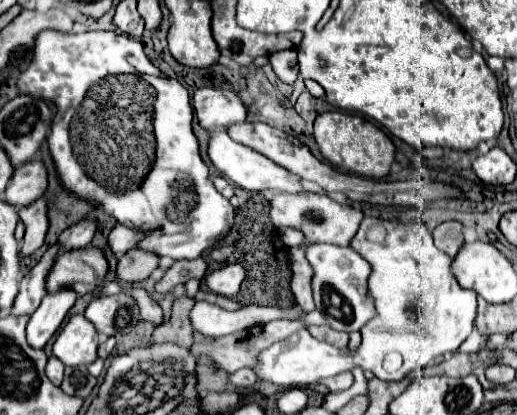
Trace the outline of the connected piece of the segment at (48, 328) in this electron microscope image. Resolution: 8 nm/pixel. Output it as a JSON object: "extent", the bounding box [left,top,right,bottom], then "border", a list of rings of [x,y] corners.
{"extent":[26,288,78,348],"border":[[[70,288],[56,290],[52,294],[46,294],[38,310],[30,316],[30,322],[26,326],[28,344],[32,348],[44,348],[44,344],[54,336],[54,332],[64,322],[68,310],[78,300],[78,294]]]}

